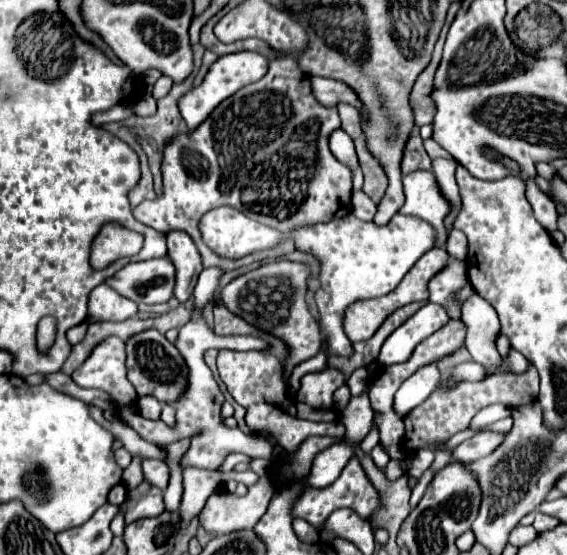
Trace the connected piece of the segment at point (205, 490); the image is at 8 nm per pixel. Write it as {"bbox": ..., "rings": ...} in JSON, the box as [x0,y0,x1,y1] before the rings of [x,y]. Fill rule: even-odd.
{"bbox":[181,468,258,530],"rings":[[[185,468],[183,470],[183,500],[181,500],[181,520],[183,530],[189,526],[191,518],[195,518],[205,500],[211,496],[217,484],[226,483],[229,480],[244,483],[247,487],[253,485],[258,476],[251,469],[243,472],[231,470],[219,472],[217,470],[201,470],[201,468]]]}

